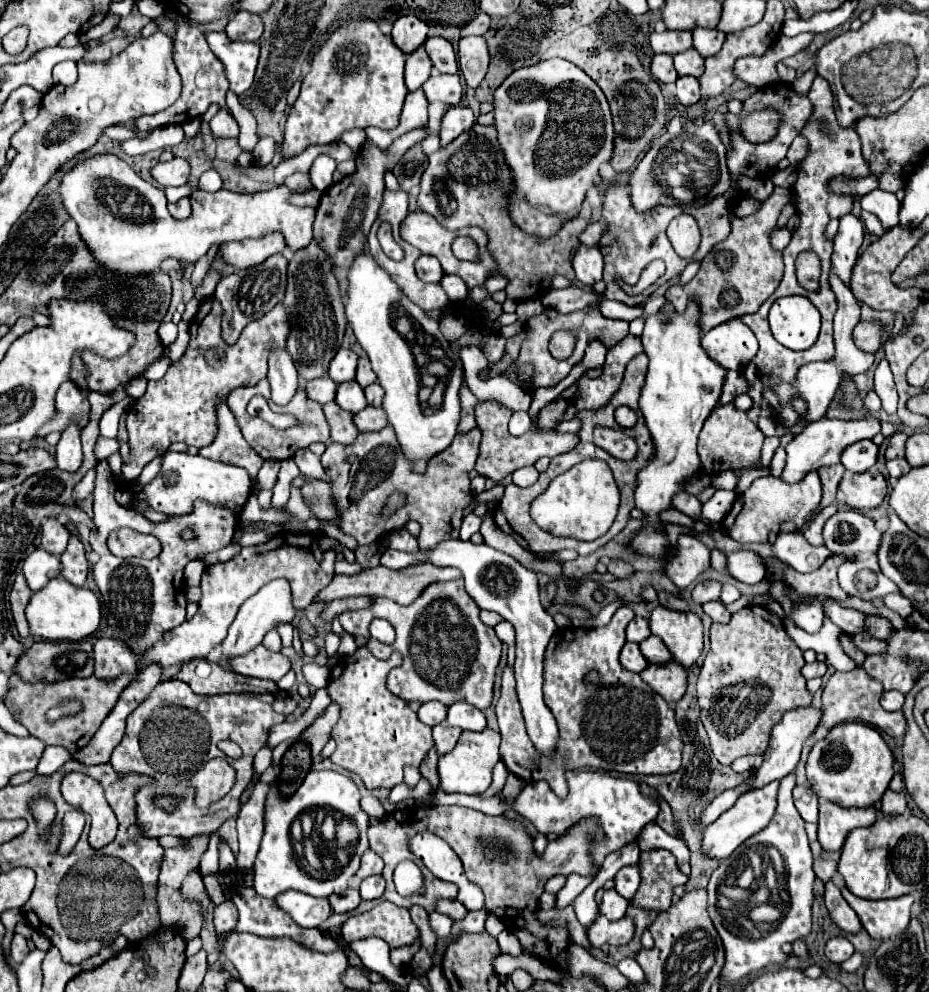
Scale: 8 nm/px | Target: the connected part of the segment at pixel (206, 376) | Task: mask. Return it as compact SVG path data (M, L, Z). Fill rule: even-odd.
M216 299L202 301L190 323L190 343L182 359L172 363L160 381L148 381L146 393L130 405L126 415L130 457L122 463L120 477L124 477L124 481L120 481L120 487L128 489L128 485L140 477L142 469L158 455L164 455L176 441L198 449L210 445L216 437L216 397L228 395L236 387L252 387L264 379L270 349L284 347L290 333L288 313L280 303L262 319L252 321L236 345L226 345L220 339L220 321L220 303L216 303Z

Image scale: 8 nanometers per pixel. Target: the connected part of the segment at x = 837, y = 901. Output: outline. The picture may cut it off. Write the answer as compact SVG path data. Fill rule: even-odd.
M832 879L826 883L824 899L826 899L826 907L828 907L828 911L830 911L832 921L834 921L840 929L850 931L850 933L856 933L856 931L862 927L858 915L856 915L854 909L846 903L846 899L842 897L838 885L836 885Z

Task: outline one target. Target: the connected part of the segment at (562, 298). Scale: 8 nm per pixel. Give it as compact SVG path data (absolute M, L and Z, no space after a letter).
M570 285L566 289L558 289L558 291L548 291L544 297L542 297L542 305L544 307L554 307L558 309L560 313L572 313L572 311L578 311L578 309L584 309L586 305L594 303L598 299L598 295L590 293L590 291L584 291L576 285Z

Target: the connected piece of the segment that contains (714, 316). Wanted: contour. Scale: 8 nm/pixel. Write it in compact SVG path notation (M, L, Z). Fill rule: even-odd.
M774 187L772 195L766 201L762 201L756 213L744 219L734 217L730 235L710 249L696 277L686 287L672 285L666 291L666 299L674 305L674 309L684 311L686 301L694 295L702 307L700 325L704 333L730 319L756 313L756 309L760 309L760 305L776 291L784 273L782 253L770 245L770 235L772 229L776 229L776 219L786 203L788 203L788 189Z

